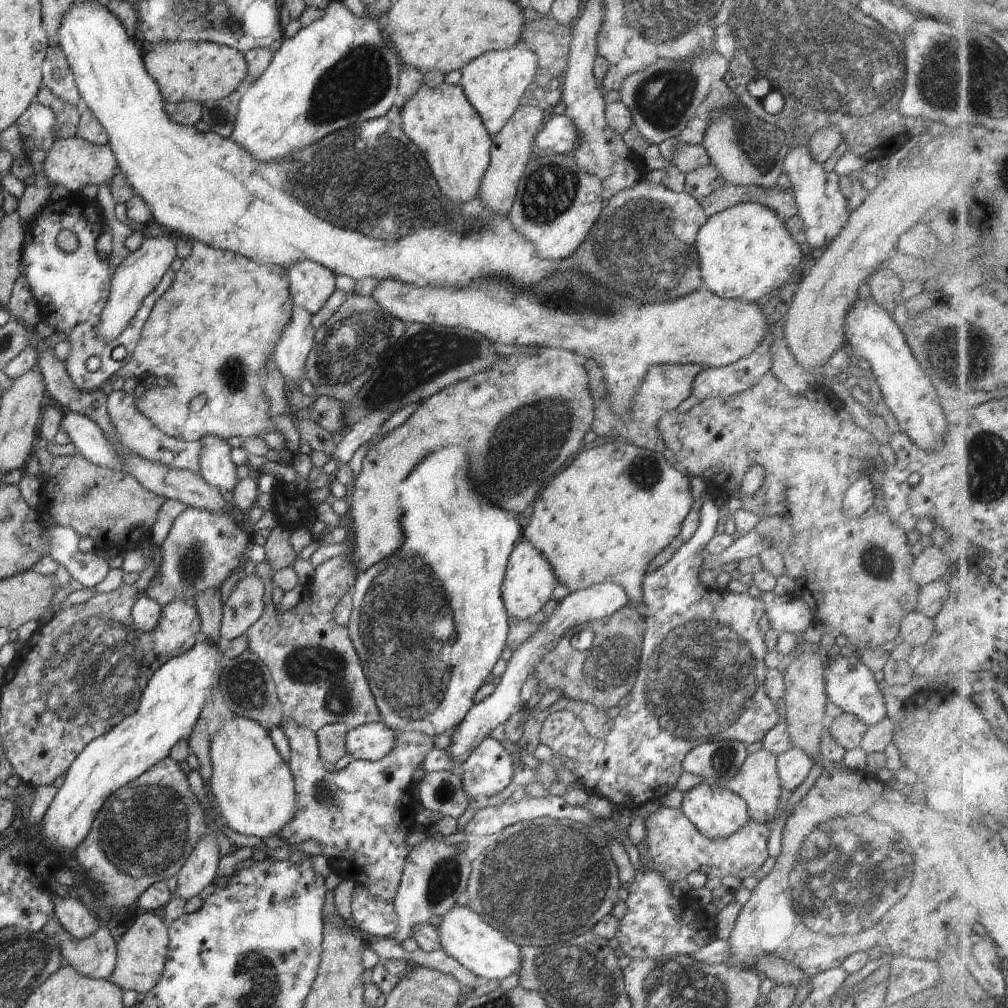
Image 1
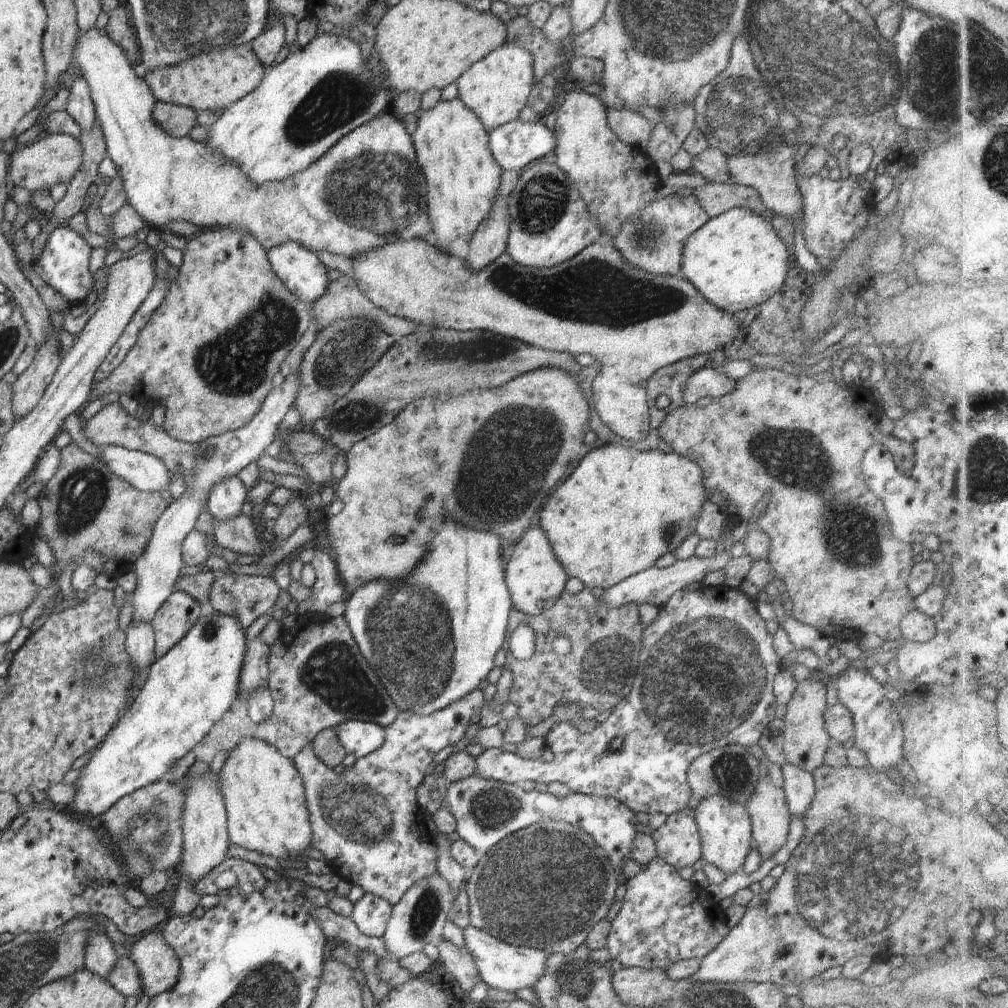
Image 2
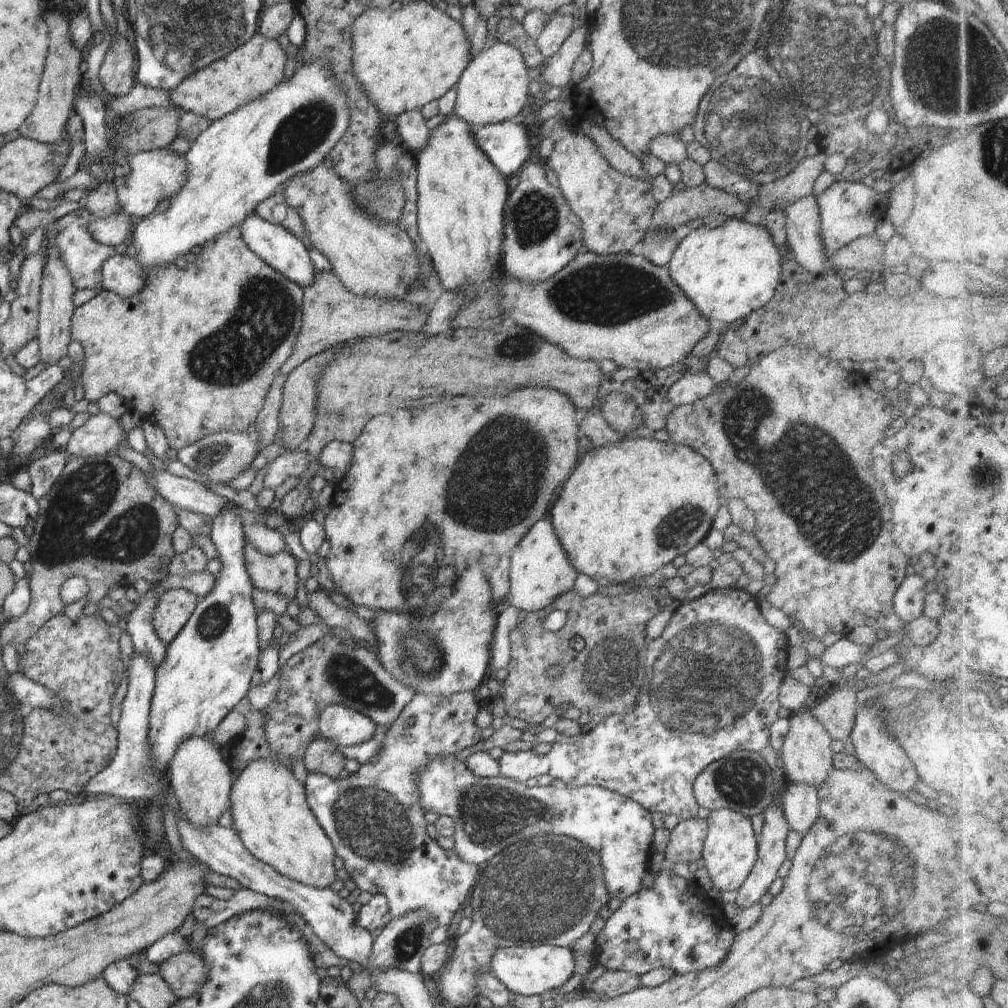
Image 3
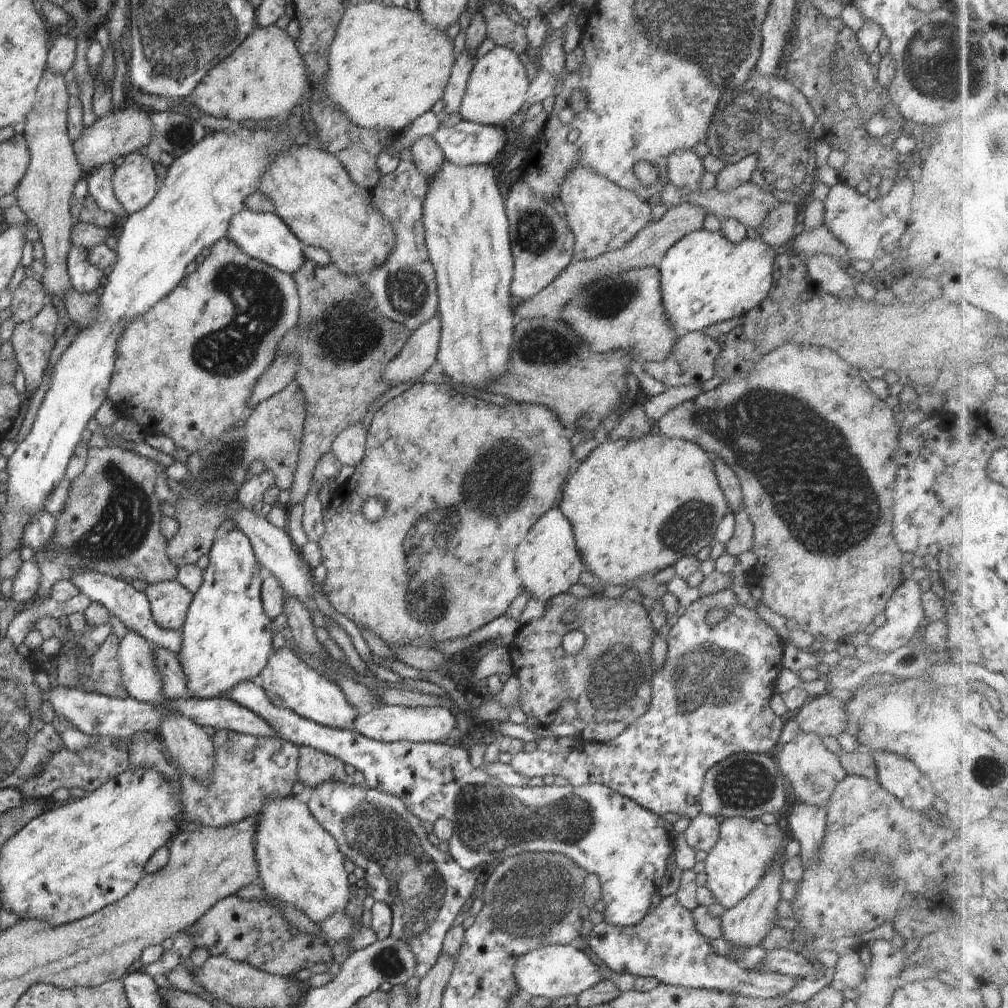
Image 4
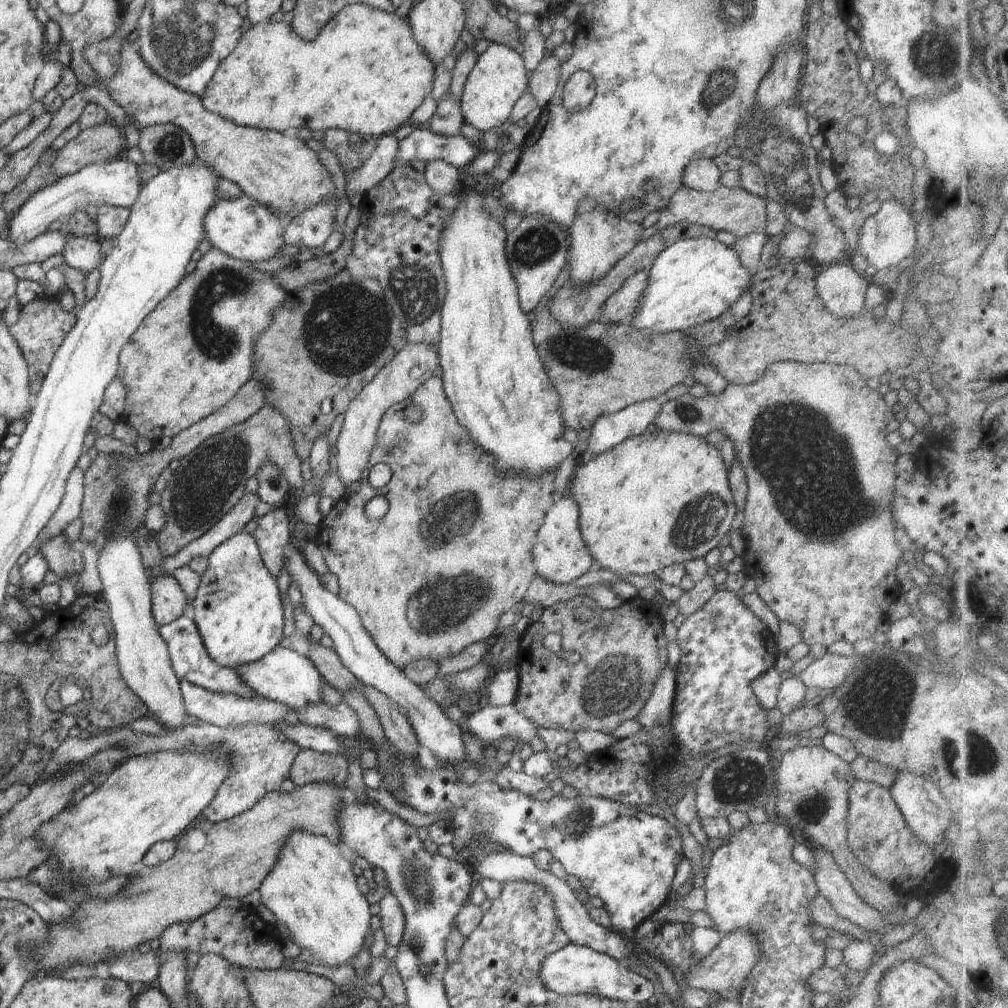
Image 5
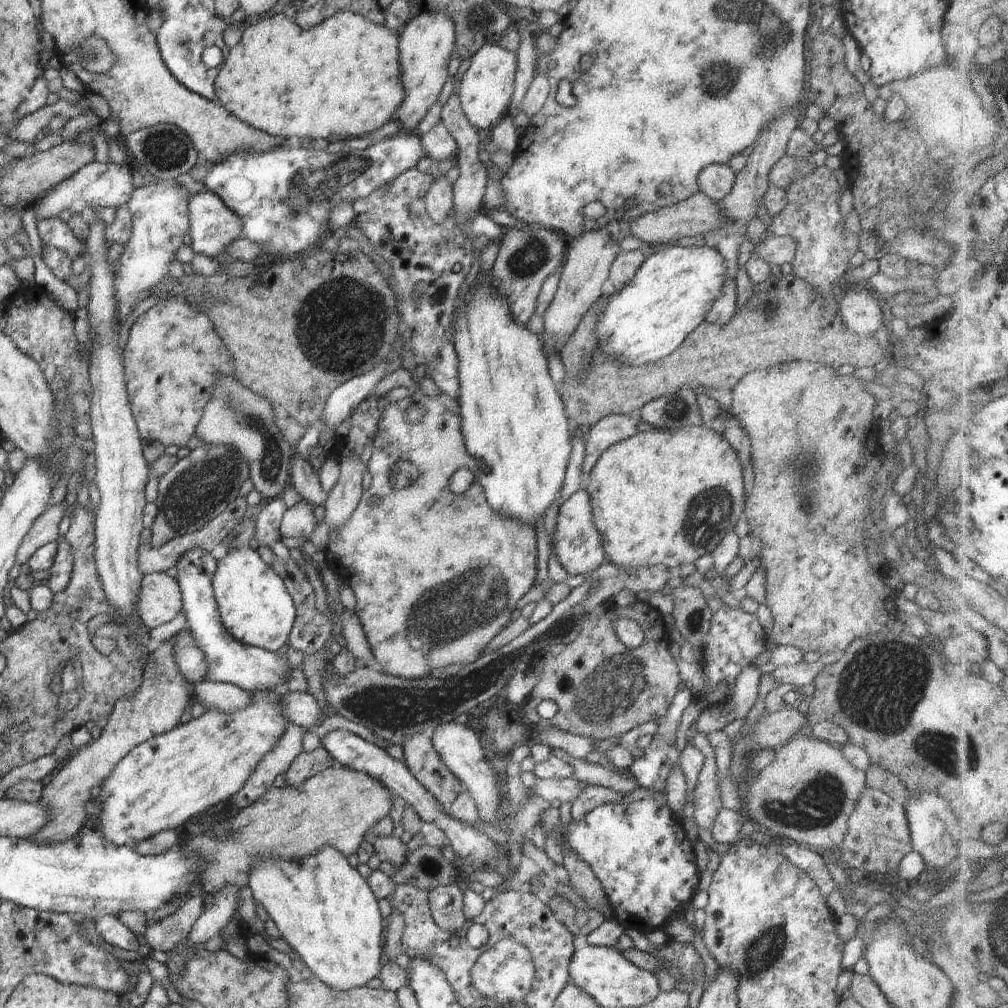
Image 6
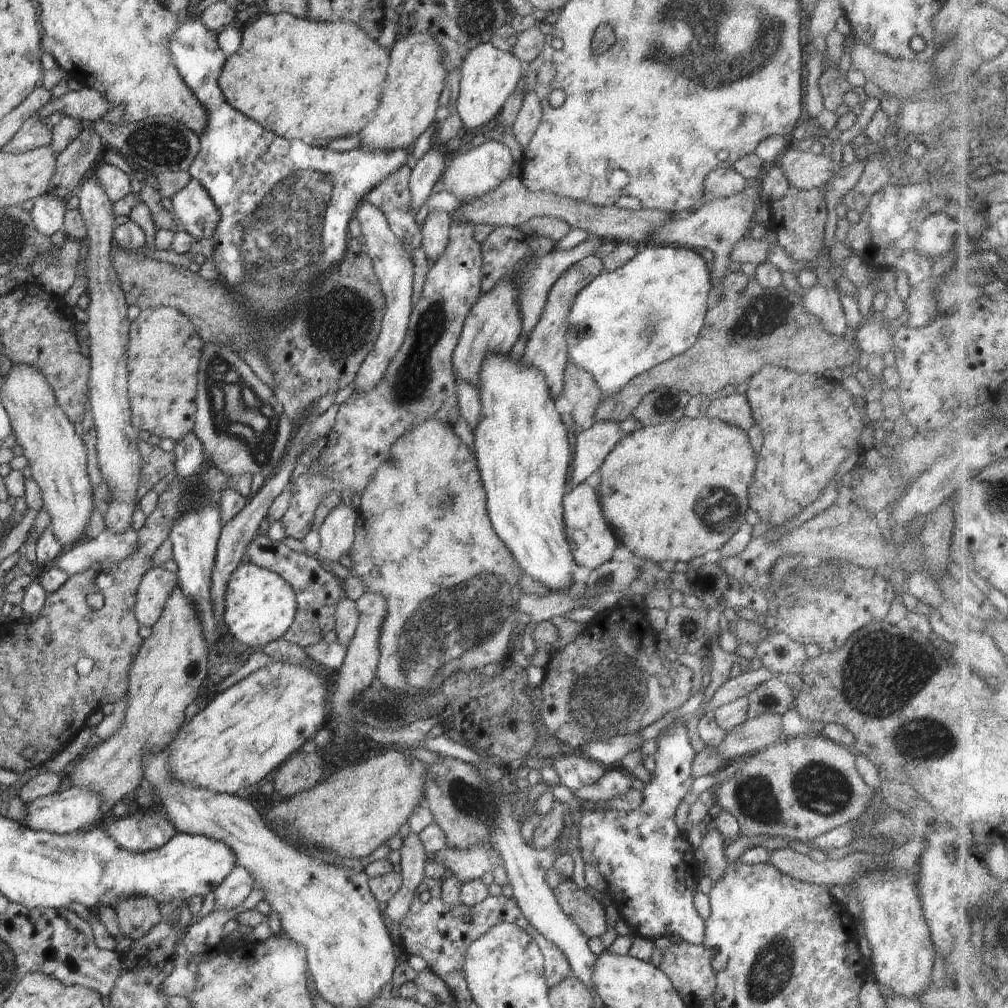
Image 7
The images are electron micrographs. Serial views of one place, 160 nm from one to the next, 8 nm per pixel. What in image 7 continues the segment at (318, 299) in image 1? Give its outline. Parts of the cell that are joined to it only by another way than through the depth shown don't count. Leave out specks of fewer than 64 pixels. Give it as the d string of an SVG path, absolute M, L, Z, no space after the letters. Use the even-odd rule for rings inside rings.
M196 179L171 198L170 209L181 227L172 242L172 250L178 254L186 255L196 239L212 239L221 219L210 195Z

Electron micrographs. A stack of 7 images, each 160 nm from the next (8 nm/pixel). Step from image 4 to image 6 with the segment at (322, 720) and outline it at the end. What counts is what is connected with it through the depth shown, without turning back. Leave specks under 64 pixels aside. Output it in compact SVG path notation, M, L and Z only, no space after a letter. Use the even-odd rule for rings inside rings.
M196 549L181 555L175 567L178 570L176 580L181 590L183 611L187 616L190 632L207 662L207 675L204 681L232 683L251 693L285 689L290 674L288 656L283 657L277 651L242 644L224 630L213 597L212 581L217 567L214 556L203 549Z

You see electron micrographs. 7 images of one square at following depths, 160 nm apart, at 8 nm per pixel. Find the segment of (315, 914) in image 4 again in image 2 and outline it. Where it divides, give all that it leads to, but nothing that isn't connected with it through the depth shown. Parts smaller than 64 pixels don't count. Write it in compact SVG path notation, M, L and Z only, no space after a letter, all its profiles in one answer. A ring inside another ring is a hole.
M244 737L228 751L220 772L219 789L227 812L229 840L248 850L260 852L272 858L305 860L300 850L311 848L312 827L306 804L305 788L293 762L275 746L258 737Z

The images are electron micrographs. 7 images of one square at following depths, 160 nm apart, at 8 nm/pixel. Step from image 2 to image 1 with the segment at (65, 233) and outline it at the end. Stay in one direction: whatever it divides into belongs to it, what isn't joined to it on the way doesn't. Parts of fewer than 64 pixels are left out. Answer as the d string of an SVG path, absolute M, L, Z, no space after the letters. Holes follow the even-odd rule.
M62 200L53 201L29 221L31 225L24 235L22 243L19 271L20 279L24 279L29 293L40 308L41 320L46 320L55 332L64 334L64 343L70 344L69 355L64 364L74 383L82 392L95 391L102 382L108 381L122 367L132 360L132 355L141 337L141 330L149 319L156 301L168 290L175 274L172 269L162 277L156 288L140 303L134 318L128 323L118 338L106 342L99 337L99 326L103 308L107 304L107 296L111 290L111 268L108 257L103 259L96 251L96 240L104 234L105 217L101 208L94 208L94 200ZM63 228L72 230L78 237L79 246L76 251L66 253L56 246L56 237ZM114 348L126 348L126 357L116 360L112 358ZM96 356L100 367L94 372L86 369L86 360Z

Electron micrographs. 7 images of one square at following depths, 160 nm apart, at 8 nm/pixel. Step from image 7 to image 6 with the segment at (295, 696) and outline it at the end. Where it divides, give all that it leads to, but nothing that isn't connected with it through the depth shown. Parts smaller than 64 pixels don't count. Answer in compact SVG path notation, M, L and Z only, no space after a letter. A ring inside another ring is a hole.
M278 690L253 691L253 703L238 713L224 714L212 709L189 723L178 724L171 731L155 736L133 748L120 759L101 786L101 813L90 824L114 846L133 847L162 831L175 830L186 820L206 814L209 808L228 800L242 788L257 762L274 748L289 721L281 714Z

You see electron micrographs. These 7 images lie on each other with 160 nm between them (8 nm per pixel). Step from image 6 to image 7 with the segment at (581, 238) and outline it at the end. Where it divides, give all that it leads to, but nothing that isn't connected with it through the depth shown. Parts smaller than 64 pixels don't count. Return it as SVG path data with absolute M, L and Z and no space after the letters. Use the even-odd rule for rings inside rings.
M594 253L569 266L552 285L540 315L540 320L529 334L522 358L529 365L535 366L544 375L549 391L553 396L553 401L556 400L558 394L563 392L565 386L564 373L569 359L566 336L569 325L567 318L568 314L570 314L572 303L576 295L602 272L604 270L601 257Z

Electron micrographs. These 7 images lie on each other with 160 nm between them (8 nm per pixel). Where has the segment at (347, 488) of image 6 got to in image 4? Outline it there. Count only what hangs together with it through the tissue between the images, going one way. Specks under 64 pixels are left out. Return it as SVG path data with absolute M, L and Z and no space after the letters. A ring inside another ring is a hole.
M437 312L410 335L398 356L387 366L385 381L397 385L422 376L437 361L441 339L441 316ZM362 421L344 429L333 441L331 452L346 466L356 466L365 453L367 434L362 429Z

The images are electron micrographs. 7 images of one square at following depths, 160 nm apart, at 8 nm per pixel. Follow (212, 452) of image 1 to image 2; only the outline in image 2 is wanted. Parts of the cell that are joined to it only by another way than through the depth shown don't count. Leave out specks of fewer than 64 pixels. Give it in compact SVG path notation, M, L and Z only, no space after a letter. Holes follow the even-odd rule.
M236 475L225 478L212 486L207 508L213 518L221 521L238 516L247 501L247 488Z

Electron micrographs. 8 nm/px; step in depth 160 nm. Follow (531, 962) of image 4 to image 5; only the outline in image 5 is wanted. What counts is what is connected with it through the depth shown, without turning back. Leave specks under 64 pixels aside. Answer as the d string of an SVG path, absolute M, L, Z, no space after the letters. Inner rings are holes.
M574 942L554 954L548 954L544 962L540 962L540 978L554 995L594 994L611 1002L625 1001L629 1005L643 1004L655 996L652 982L644 976L629 970L626 964L610 958L608 954Z

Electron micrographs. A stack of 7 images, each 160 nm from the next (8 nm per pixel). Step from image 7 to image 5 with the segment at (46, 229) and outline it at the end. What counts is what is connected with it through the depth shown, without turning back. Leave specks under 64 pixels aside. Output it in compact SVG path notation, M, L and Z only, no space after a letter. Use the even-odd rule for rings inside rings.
M66 235L66 244L62 250L65 265L84 272L84 275L100 267L104 259L100 242L98 237Z

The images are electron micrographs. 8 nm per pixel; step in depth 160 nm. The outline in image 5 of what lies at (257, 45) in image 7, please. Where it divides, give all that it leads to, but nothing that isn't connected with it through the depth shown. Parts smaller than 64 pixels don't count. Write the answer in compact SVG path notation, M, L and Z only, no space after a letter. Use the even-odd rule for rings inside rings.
M354 4L346 6L336 14L322 30L320 34L307 42L302 40L291 26L282 22L263 21L257 24L247 23L242 37L238 40L236 48L225 57L218 66L216 73L208 87L199 93L202 105L206 110L210 110L213 114L218 114L230 122L234 122L239 126L246 126L266 131L275 131L280 133L297 132L300 128L309 128L312 131L322 131L330 129L340 129L344 131L354 132L360 135L365 141L371 138L380 138L382 136L393 134L399 127L411 123L412 112L432 95L432 85L435 81L437 72L434 70L432 60L426 56L426 52L418 46L418 42L412 36L412 28L407 20L396 16L395 13L382 12L376 8L370 8L362 4Z

